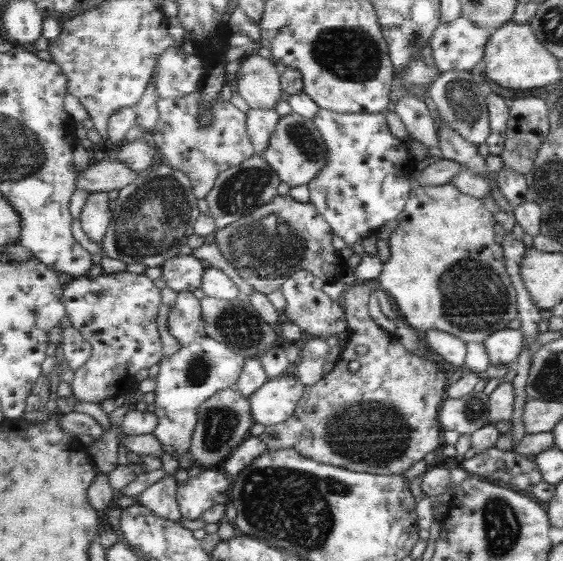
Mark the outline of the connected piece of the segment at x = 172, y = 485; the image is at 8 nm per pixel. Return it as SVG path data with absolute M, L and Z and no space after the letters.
M167 474L140 494L139 502L151 508L162 518L181 521L184 518L180 501L178 501L179 488L180 484L176 481L174 474Z

